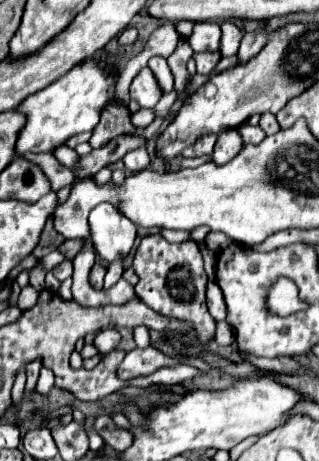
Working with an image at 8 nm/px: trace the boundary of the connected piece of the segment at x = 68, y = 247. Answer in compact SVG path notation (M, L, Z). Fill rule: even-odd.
M64 240L64 244L60 246L60 252L64 252L68 256L68 260L72 260L84 246L84 240Z

